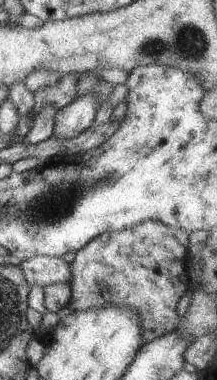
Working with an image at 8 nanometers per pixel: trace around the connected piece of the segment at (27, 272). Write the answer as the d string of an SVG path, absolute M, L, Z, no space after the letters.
M36 256L20 263L28 285L44 288L56 283L70 285L74 277L70 265L62 257Z

